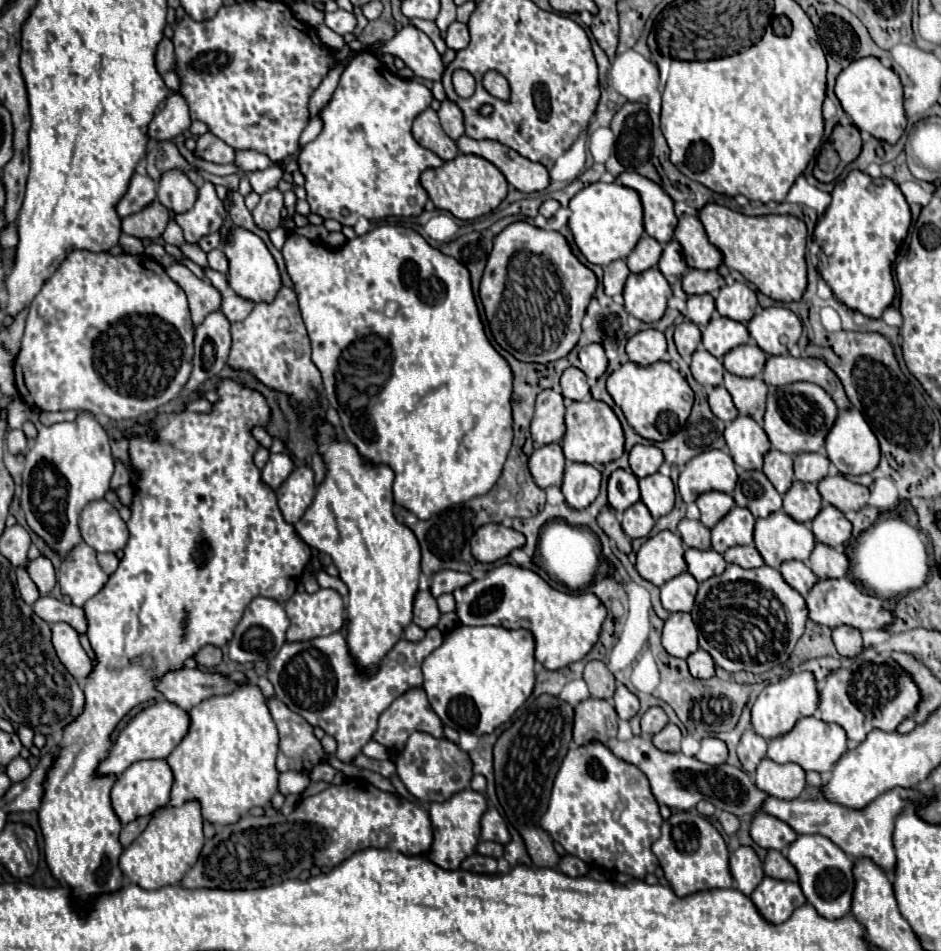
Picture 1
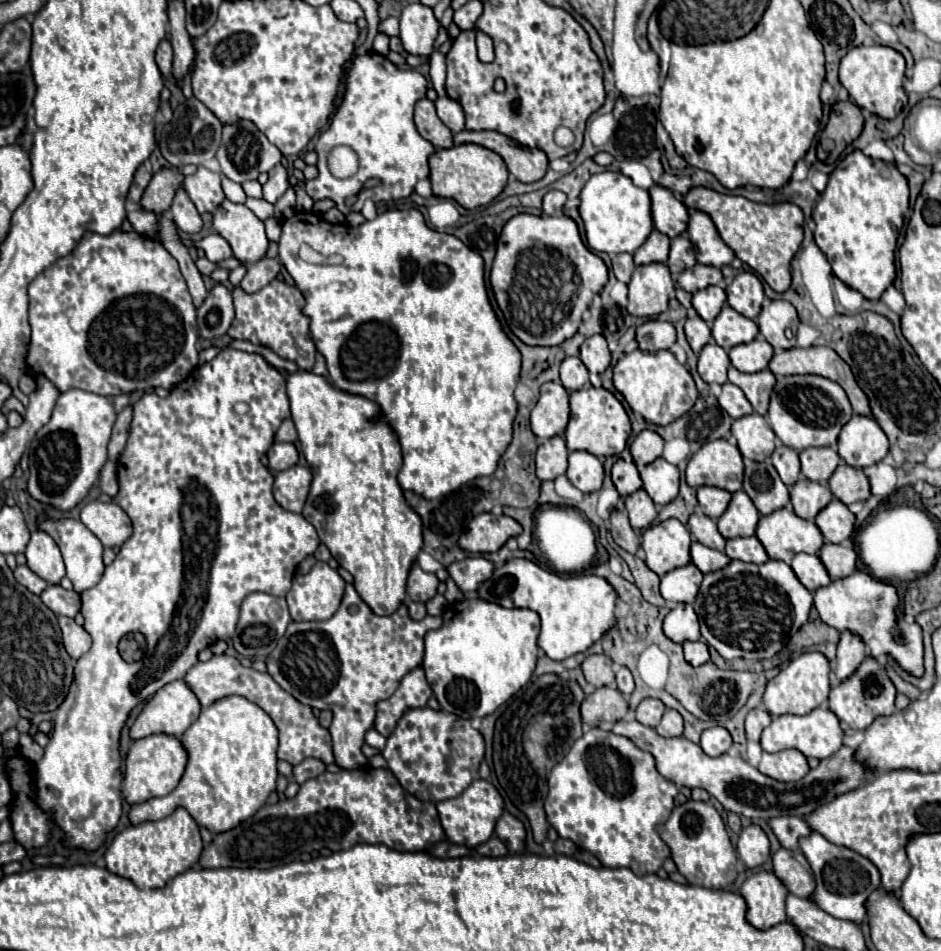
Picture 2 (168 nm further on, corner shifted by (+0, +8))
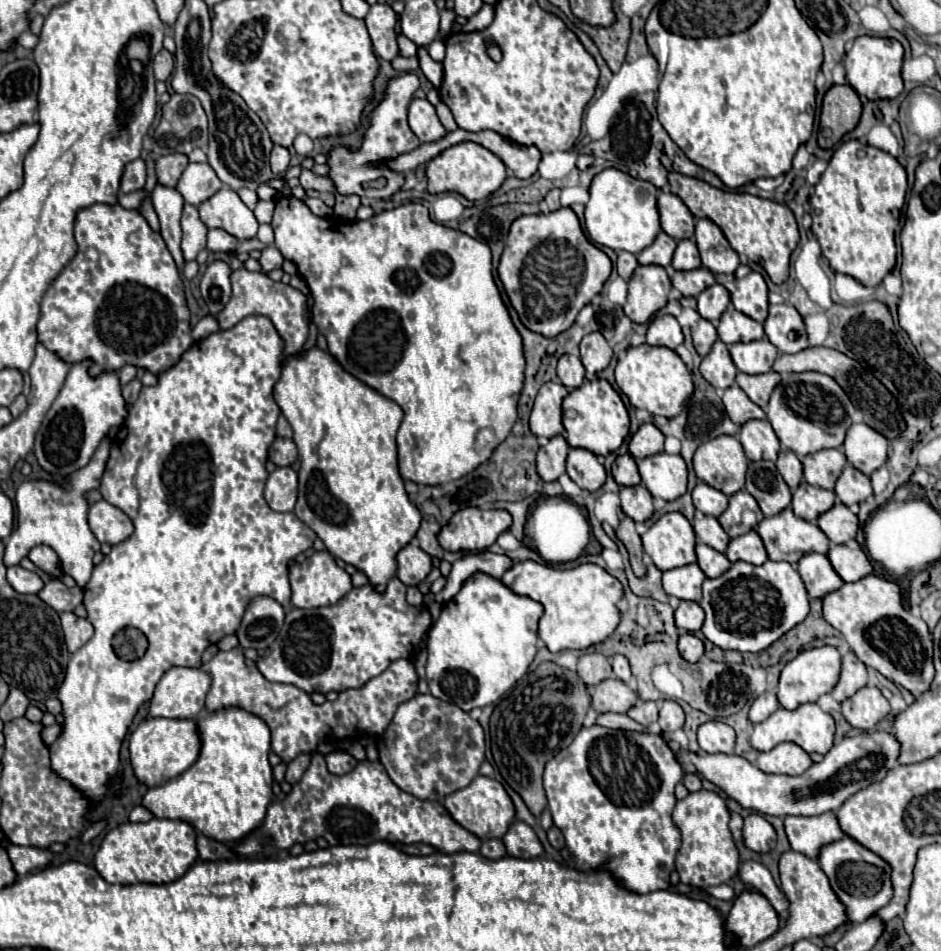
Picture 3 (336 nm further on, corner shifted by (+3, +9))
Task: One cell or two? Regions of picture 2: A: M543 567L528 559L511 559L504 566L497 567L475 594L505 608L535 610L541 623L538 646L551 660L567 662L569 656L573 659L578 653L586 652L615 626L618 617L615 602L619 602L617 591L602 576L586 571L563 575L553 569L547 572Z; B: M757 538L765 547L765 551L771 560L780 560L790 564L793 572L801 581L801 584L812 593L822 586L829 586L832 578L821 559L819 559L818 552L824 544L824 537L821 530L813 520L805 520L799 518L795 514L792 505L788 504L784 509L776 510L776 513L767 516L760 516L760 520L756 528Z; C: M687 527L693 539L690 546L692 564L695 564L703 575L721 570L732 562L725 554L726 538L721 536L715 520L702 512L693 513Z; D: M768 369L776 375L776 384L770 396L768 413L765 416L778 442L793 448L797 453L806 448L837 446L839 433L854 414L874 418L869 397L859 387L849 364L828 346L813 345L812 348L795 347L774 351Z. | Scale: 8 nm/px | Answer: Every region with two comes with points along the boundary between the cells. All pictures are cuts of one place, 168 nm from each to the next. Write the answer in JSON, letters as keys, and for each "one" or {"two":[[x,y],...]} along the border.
{"A":"one","B":{"two":[[817,555],[815,553],[800,552],[790,563]]},"C":{"two":[[693,540],[708,546],[723,551]]},"D":{"two":[[776,375],[817,374],[828,377],[844,391],[854,413]]}}

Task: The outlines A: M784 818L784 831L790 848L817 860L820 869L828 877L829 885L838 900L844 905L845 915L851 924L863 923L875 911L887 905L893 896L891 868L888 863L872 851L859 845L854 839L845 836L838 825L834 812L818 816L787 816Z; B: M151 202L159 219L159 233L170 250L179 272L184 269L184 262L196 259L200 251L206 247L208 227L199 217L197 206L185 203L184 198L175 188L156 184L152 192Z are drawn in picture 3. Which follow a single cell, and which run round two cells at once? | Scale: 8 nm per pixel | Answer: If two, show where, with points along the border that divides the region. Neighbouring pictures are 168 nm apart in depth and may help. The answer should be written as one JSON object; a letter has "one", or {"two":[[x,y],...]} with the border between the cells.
{"A":{"two":[[844,835],[838,840],[824,844],[818,851],[817,859]]},"B":{"two":[[185,203],[182,206],[180,215],[182,233],[180,247],[185,260]]}}

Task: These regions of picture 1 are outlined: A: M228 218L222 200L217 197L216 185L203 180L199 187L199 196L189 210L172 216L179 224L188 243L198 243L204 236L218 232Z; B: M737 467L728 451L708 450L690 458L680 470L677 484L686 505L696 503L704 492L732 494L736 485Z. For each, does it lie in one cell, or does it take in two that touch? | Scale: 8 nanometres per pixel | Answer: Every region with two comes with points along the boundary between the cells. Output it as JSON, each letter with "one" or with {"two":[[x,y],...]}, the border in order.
{"A":"one","B":"one"}

